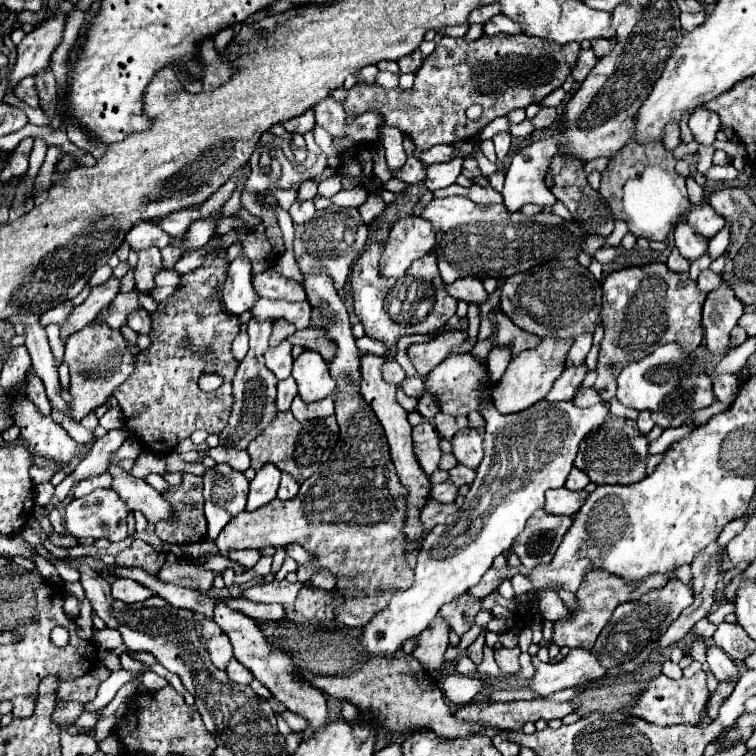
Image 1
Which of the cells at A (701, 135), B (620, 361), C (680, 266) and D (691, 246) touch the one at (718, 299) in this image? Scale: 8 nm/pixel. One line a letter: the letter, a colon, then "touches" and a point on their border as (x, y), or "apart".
A: apart
B: touches (701, 320)
C: apart
D: apart

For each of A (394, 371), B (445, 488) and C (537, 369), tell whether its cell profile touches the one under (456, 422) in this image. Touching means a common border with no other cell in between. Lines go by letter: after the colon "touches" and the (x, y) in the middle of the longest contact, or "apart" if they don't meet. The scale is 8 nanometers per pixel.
A: apart
B: apart
C: apart

